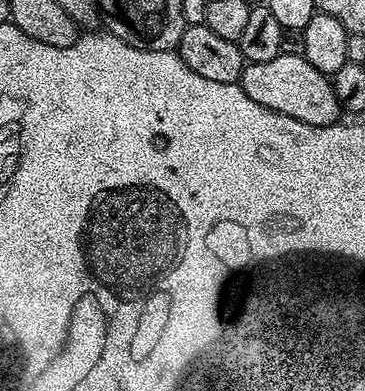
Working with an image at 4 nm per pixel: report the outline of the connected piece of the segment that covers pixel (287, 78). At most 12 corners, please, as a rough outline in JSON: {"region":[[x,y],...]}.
{"region":[[303,55],[247,63],[254,104],[302,124],[342,114],[331,77]]}

